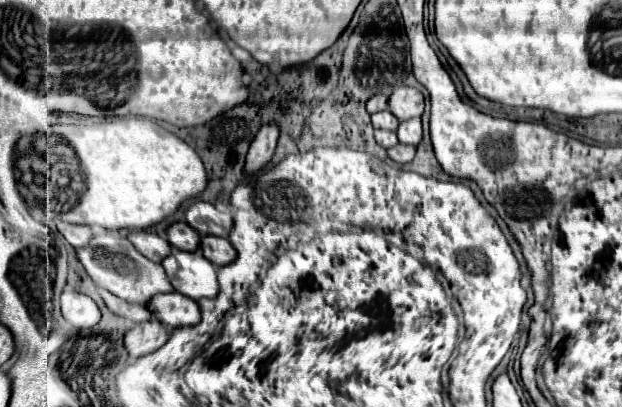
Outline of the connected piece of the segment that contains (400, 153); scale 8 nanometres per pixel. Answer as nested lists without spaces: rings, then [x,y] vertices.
[[[402,143],[388,149],[388,157],[396,163],[410,163],[414,159],[414,153],[416,153],[416,149],[412,145],[402,145]]]

